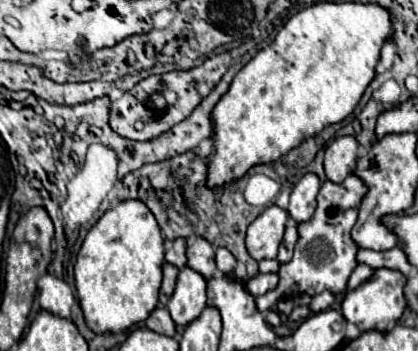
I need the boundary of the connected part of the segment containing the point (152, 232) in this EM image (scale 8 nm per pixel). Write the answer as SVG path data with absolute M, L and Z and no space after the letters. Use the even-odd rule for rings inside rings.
M121 201L91 227L75 263L75 287L89 329L97 335L123 333L157 307L163 265L163 237L143 201Z

